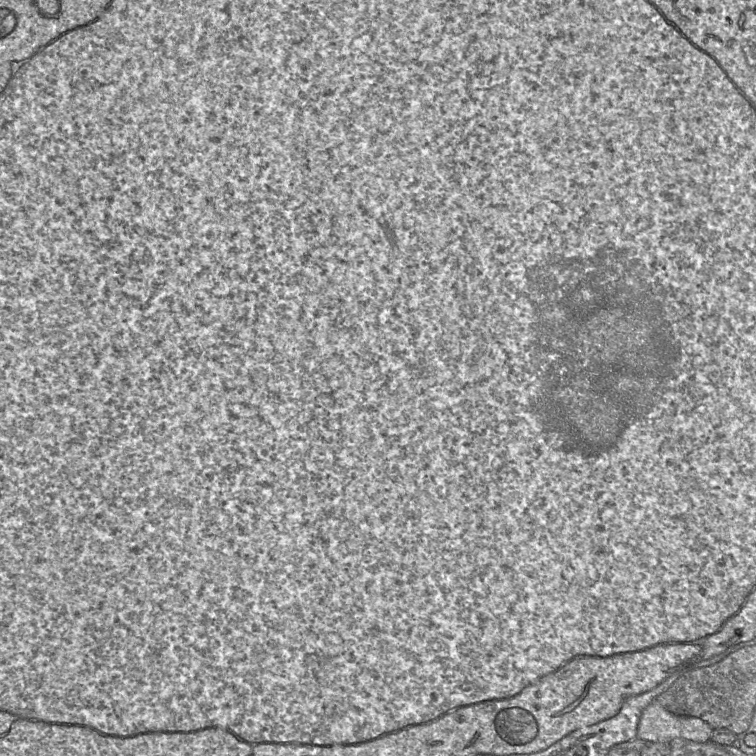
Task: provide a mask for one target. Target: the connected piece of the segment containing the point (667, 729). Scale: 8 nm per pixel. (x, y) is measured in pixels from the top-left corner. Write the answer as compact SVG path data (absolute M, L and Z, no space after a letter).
M655 698L641 714L637 738L647 743L670 743L677 738L704 743L711 740L713 730L700 718L670 713Z

